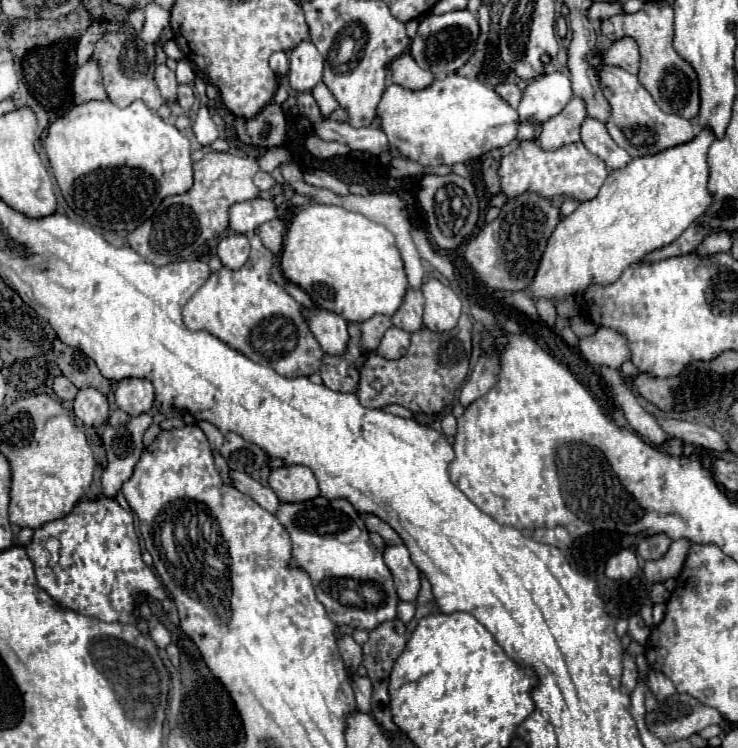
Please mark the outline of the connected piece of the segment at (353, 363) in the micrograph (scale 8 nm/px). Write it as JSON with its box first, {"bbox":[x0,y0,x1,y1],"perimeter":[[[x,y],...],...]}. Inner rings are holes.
{"bbox":[320,322,368,392],"perimeter":[[[348,322],[348,346],[344,354],[324,354],[320,376],[322,382],[334,392],[356,392],[360,382],[360,370],[368,360],[368,350],[360,342],[360,324]]]}

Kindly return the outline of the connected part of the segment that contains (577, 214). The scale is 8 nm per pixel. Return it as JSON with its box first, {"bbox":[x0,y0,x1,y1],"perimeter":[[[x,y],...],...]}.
{"bbox":[532,128,716,302],"perimeter":[[[700,128],[700,132],[690,142],[666,148],[652,156],[634,158],[626,168],[612,170],[598,196],[590,202],[582,202],[568,218],[564,218],[564,222],[560,220],[556,232],[552,232],[548,248],[544,250],[544,260],[540,260],[540,268],[536,272],[536,280],[532,280],[532,298],[536,300],[544,296],[554,302],[584,290],[590,282],[610,284],[618,280],[630,264],[640,262],[644,254],[674,242],[714,202],[714,196],[708,190],[710,168],[706,162],[708,148],[714,140],[716,136],[710,128]]]}

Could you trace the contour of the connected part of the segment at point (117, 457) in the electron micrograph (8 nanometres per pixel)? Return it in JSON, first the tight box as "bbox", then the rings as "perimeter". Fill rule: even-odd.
{"bbox":[102,410,152,498],"perimeter":[[[114,410],[110,414],[110,420],[104,426],[104,434],[102,434],[104,450],[106,450],[106,456],[108,456],[108,466],[102,474],[102,496],[116,498],[122,484],[132,476],[132,470],[134,470],[134,466],[136,466],[136,462],[142,454],[142,436],[144,436],[144,432],[150,424],[152,424],[150,414],[128,416],[124,410]]]}

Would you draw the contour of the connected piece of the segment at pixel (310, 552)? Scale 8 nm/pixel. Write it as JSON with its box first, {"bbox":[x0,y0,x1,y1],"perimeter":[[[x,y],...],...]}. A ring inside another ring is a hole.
{"bbox":[278,496,398,632],"perimeter":[[[318,496],[314,500],[300,502],[300,504],[280,504],[278,520],[290,534],[292,556],[294,556],[292,562],[310,574],[314,590],[316,590],[316,598],[322,602],[322,606],[326,608],[326,612],[334,624],[348,624],[352,628],[370,632],[378,624],[396,618],[398,594],[396,594],[396,588],[392,582],[392,574],[390,574],[388,566],[384,564],[382,550],[370,542],[368,530],[366,530],[362,518],[358,516],[358,512],[352,508],[352,504],[348,500],[338,500],[338,498],[326,500],[326,498]],[[350,526],[360,530],[360,536],[354,542],[346,542],[346,528],[350,528]],[[340,578],[350,578],[350,580],[356,580],[358,584],[372,582],[374,586],[380,588],[380,594],[382,594],[380,604],[372,606],[370,610],[342,604],[338,600],[338,586],[336,586],[336,582]]]}

